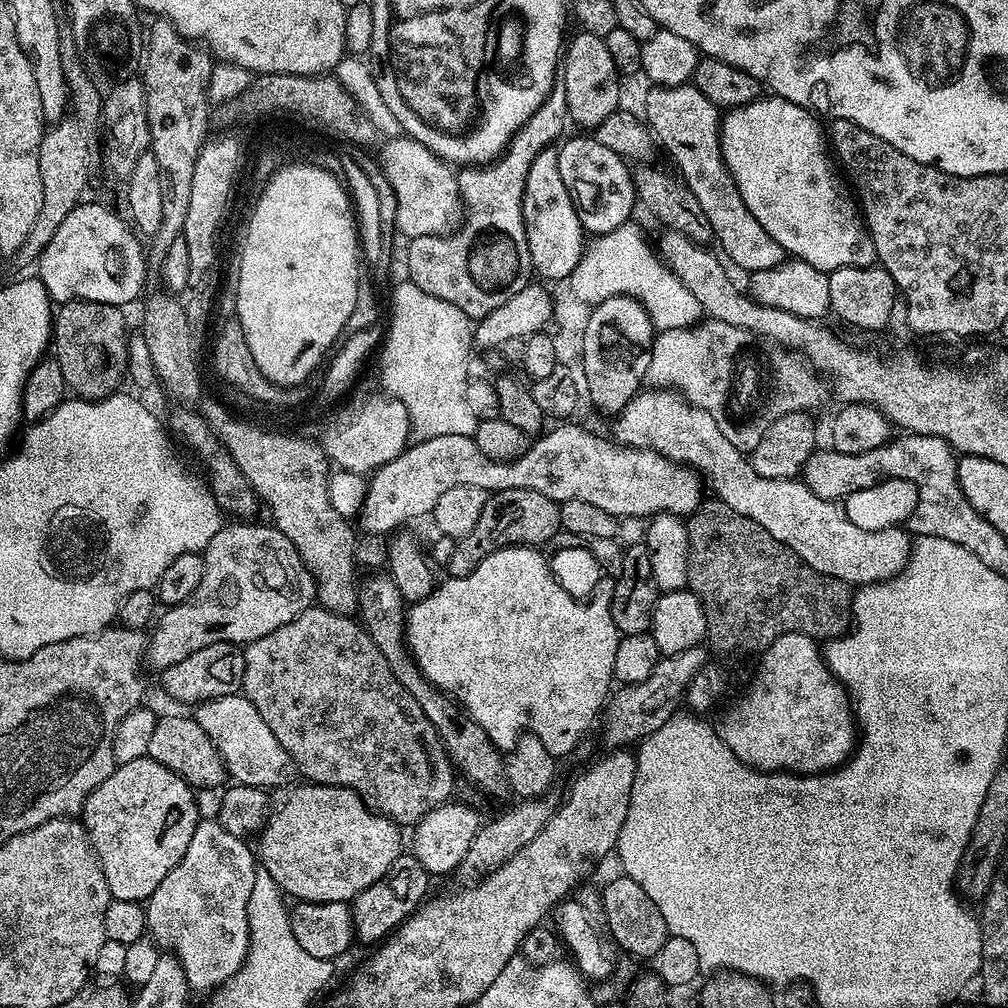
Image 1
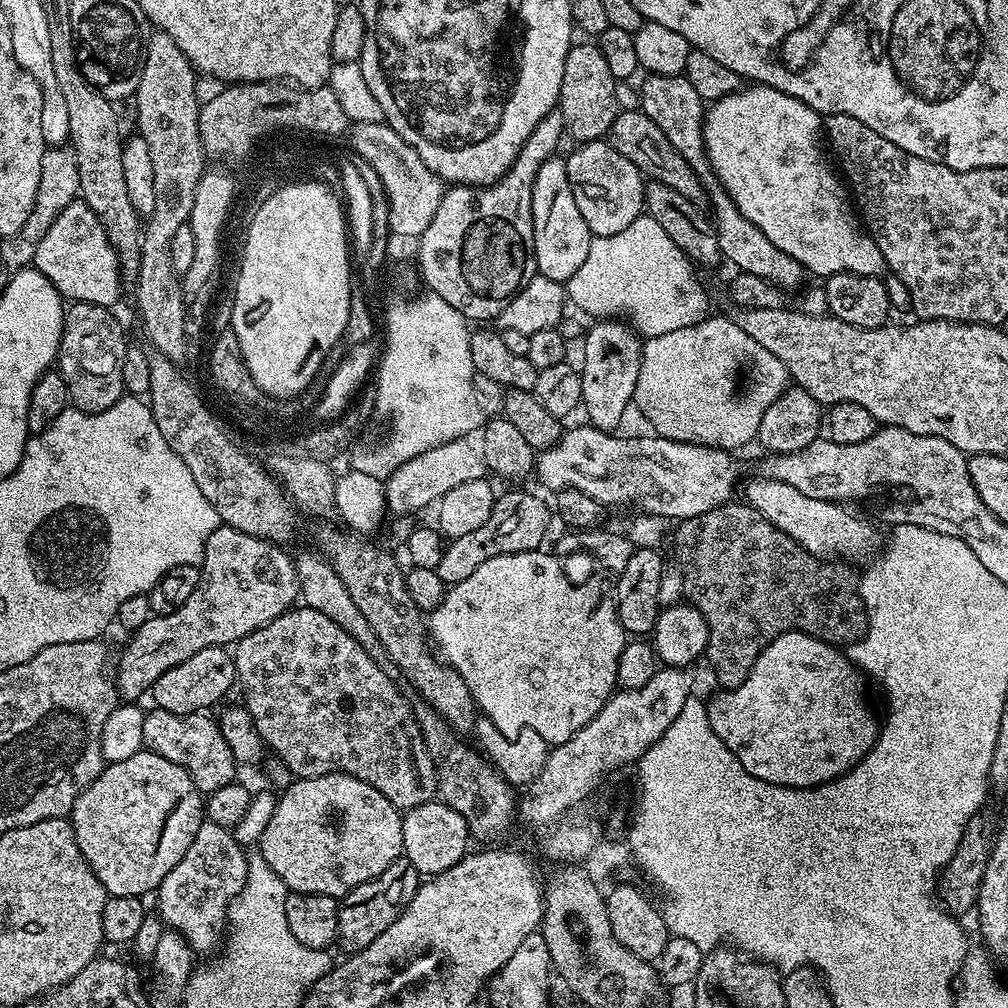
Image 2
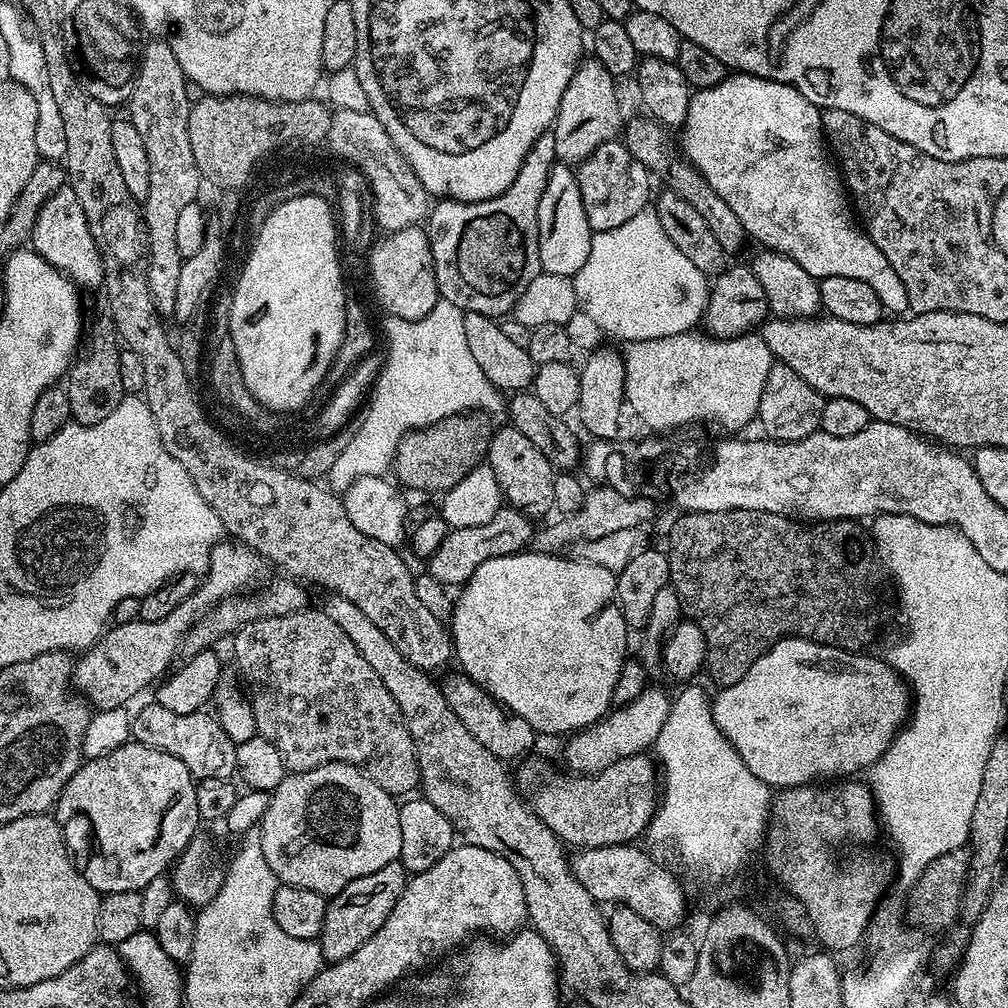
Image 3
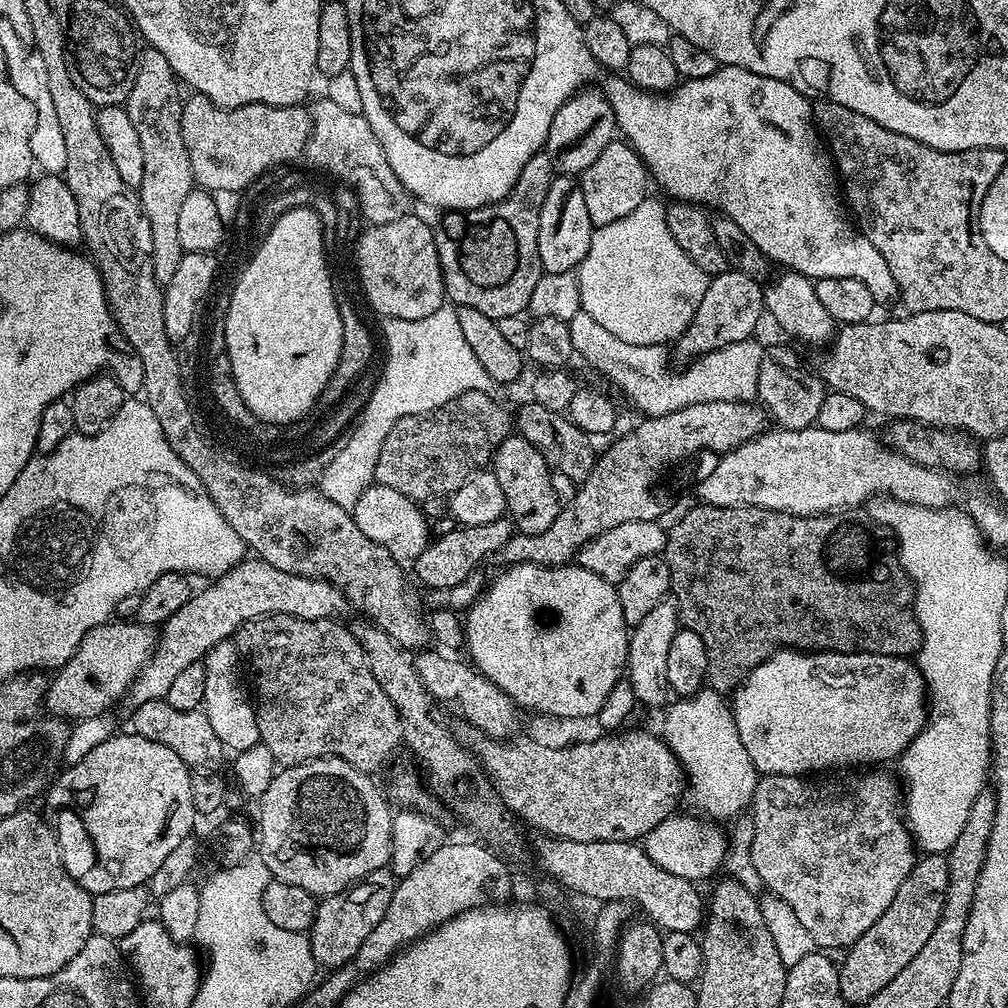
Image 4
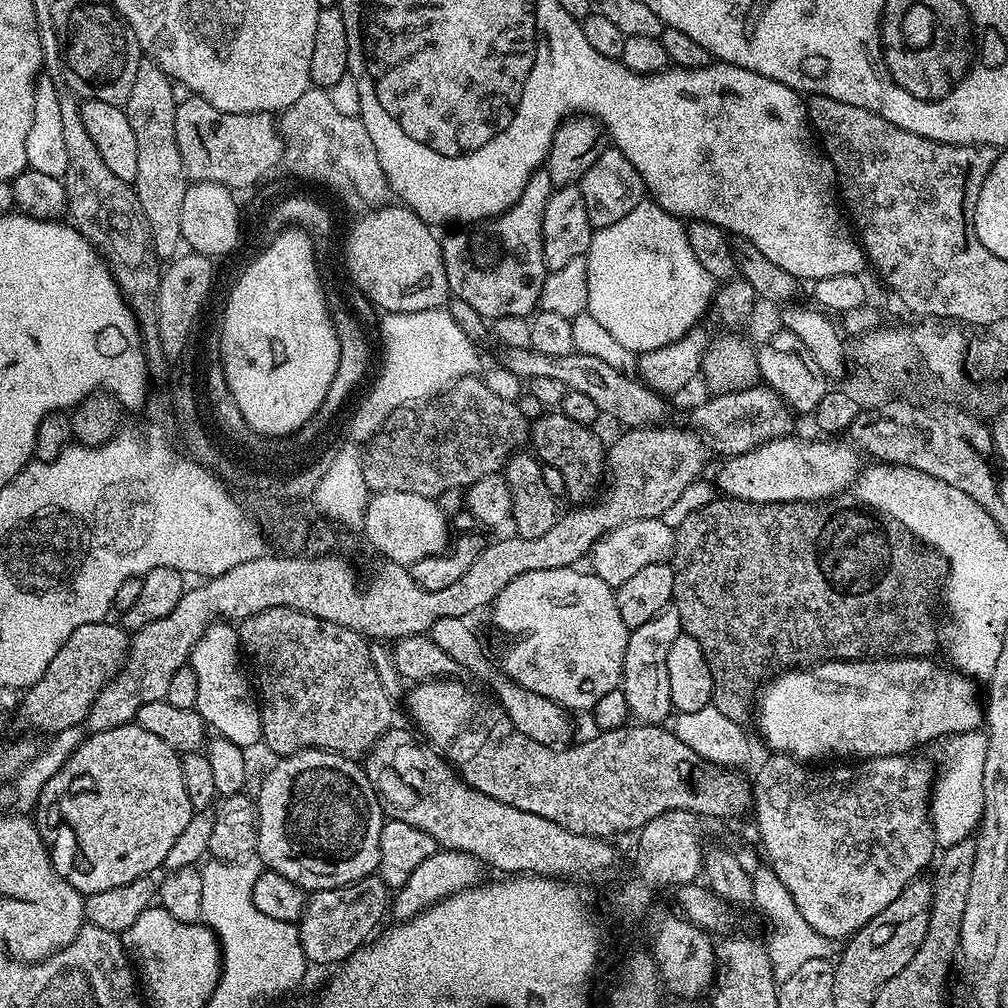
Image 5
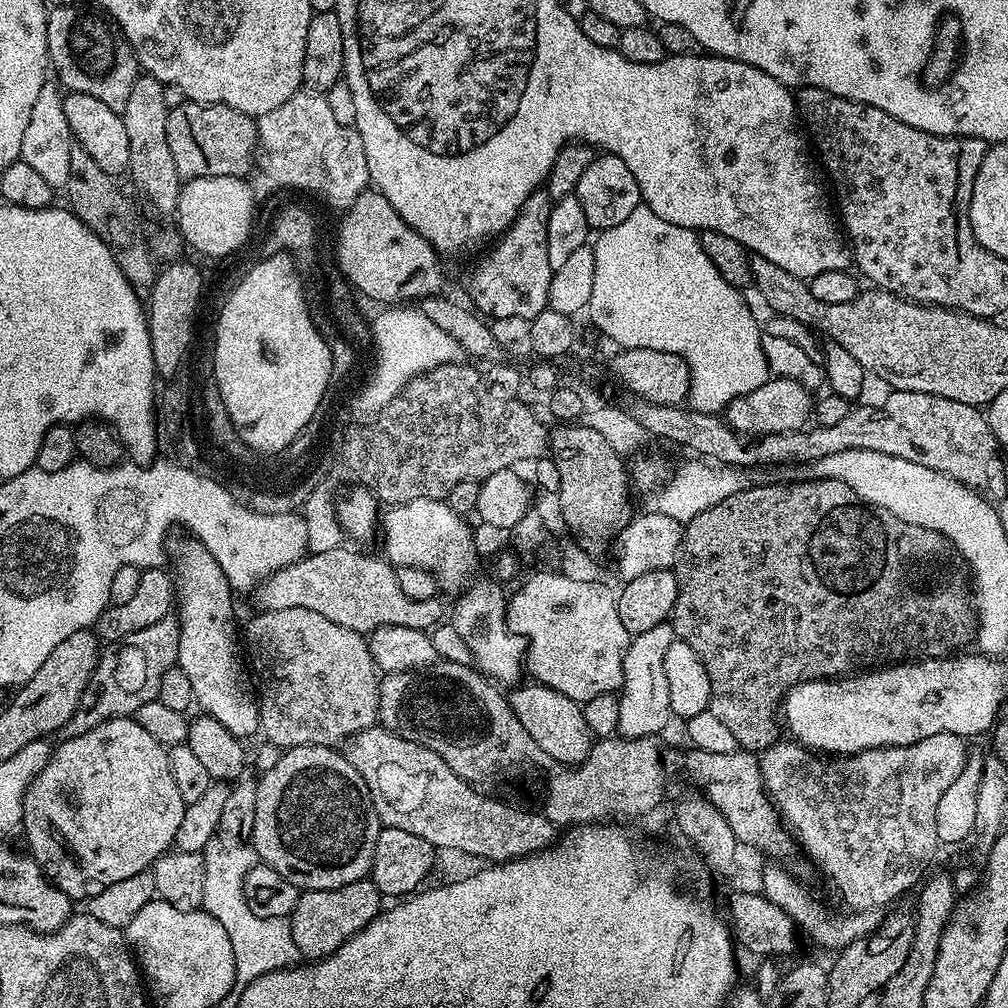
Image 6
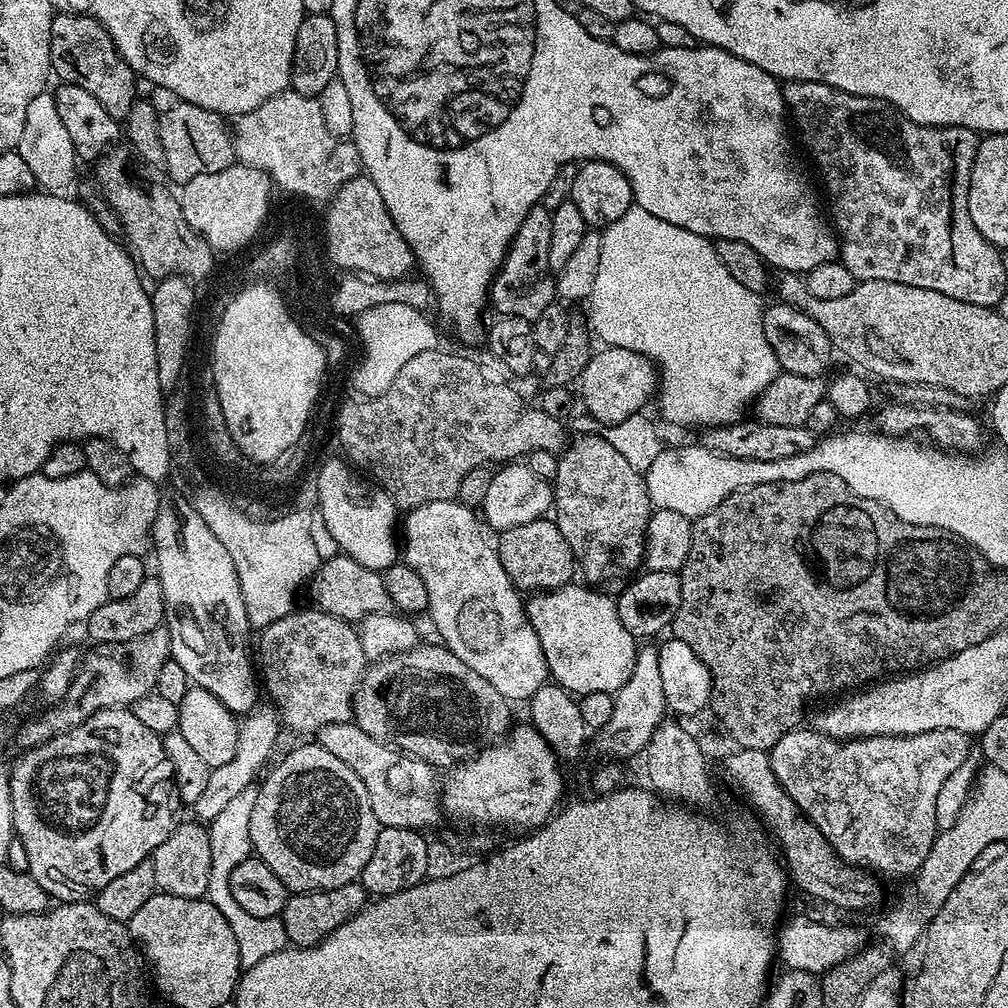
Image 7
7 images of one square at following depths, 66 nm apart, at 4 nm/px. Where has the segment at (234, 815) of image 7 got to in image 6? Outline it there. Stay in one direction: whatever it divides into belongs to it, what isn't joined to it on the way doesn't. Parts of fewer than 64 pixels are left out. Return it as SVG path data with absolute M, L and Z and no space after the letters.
M219 835L210 838L202 853L206 866L206 886L202 890L203 911L210 913L226 929L230 947L234 950L236 983L243 986L262 974L270 974L279 968L291 968L301 959L298 946L294 946L294 934L288 918L258 918L246 906L244 879L258 857L251 843L235 844L232 840L220 840Z

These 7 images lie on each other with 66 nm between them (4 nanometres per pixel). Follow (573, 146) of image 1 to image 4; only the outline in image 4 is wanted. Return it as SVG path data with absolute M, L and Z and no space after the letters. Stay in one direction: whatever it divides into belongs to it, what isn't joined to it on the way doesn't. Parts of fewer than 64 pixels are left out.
M617 138L598 154L598 159L581 172L578 183L582 190L582 199L586 202L586 210L590 214L593 229L606 226L610 222L618 222L618 218L626 218L649 195L650 173L644 166L644 159L632 149L632 145Z

